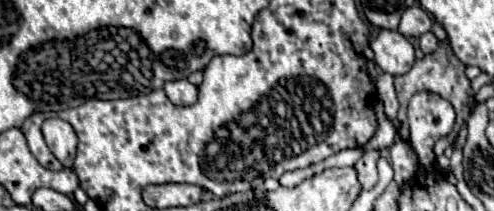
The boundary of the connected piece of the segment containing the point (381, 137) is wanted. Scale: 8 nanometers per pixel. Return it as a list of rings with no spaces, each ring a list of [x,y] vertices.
[[[377,102],[375,106],[375,112],[377,112],[377,120],[379,120],[379,128],[377,128],[377,134],[363,146],[363,152],[369,152],[369,150],[375,150],[375,152],[383,152],[387,148],[393,146],[395,142],[395,134],[397,134],[397,128],[393,122],[389,122],[385,116],[383,116],[383,106],[381,102]]]

